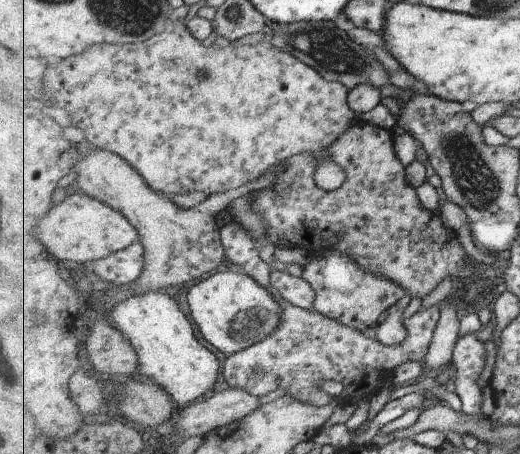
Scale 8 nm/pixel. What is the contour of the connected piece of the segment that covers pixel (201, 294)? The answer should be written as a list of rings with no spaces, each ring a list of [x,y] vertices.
[[[219,270],[207,279],[201,278],[198,283],[190,285],[183,295],[186,297],[190,314],[202,336],[226,356],[237,354],[237,352],[265,340],[267,336],[273,336],[273,332],[277,332],[277,328],[281,328],[281,316],[285,316],[285,304],[281,304],[281,300],[277,300],[277,296],[273,296],[272,290],[265,288],[253,276],[244,272]]]

